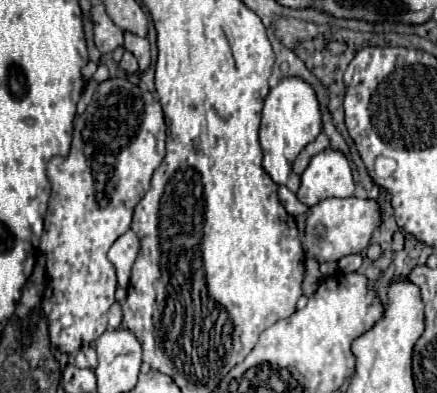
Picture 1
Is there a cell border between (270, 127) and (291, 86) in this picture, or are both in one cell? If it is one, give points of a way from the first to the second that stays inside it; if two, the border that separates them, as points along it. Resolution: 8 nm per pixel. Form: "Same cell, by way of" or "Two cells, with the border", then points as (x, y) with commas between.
Same cell, by way of (272, 124), (290, 128), (290, 119)

